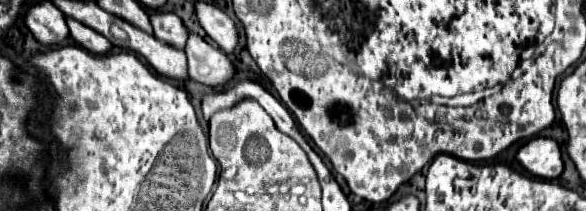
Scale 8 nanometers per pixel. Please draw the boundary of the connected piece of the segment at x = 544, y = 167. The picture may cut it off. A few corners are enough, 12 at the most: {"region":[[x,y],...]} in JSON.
{"region":[[534,137],[516,153],[530,175],[556,179],[564,169],[558,143]]}

